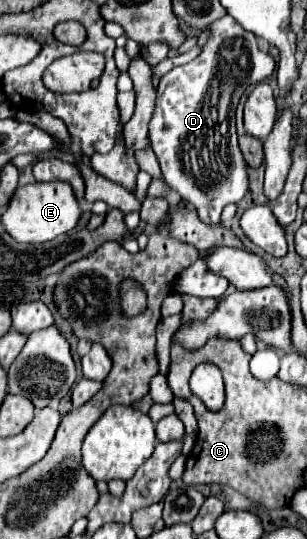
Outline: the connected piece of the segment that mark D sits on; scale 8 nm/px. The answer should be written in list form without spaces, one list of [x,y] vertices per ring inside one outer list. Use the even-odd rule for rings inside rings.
[[[231,16],[219,18],[209,26],[209,30],[211,38],[195,60],[177,66],[161,76],[157,108],[149,124],[149,140],[153,152],[161,162],[165,184],[169,184],[183,200],[191,202],[205,224],[217,224],[221,210],[231,202],[239,202],[249,192],[247,162],[243,160],[237,146],[235,106],[239,104],[239,98],[247,86],[251,86],[253,82],[261,82],[273,74],[275,60],[267,52],[259,50],[255,34],[243,30]]]

